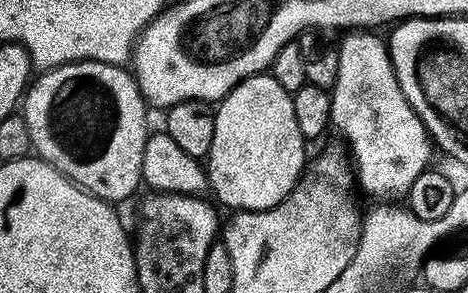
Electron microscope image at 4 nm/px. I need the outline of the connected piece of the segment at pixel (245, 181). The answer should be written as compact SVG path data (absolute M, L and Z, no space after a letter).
M271 74L250 76L239 82L220 101L214 113L214 121L216 130L212 134L210 155L204 160L208 188L211 193L214 191L213 199L219 205L227 204L230 210L244 212L263 212L279 204L297 186L308 164L308 141L300 134L300 126L296 126L292 93L284 90Z

